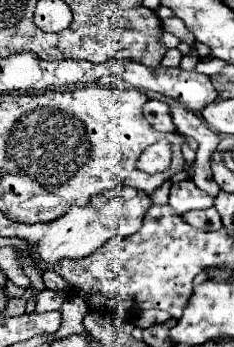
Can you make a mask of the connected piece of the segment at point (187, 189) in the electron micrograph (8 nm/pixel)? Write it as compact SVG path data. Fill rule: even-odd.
M180 181L180 183L174 183L170 187L168 205L174 209L174 213L182 215L182 213L192 211L192 209L208 209L208 207L214 205L214 199L204 195L194 185L194 181Z

